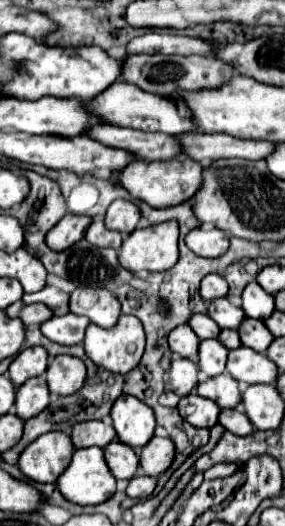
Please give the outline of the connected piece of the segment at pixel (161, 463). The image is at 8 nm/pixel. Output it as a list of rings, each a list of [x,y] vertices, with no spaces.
[[[152,438],[140,450],[140,470],[146,476],[162,474],[174,460],[174,444],[170,438]]]

